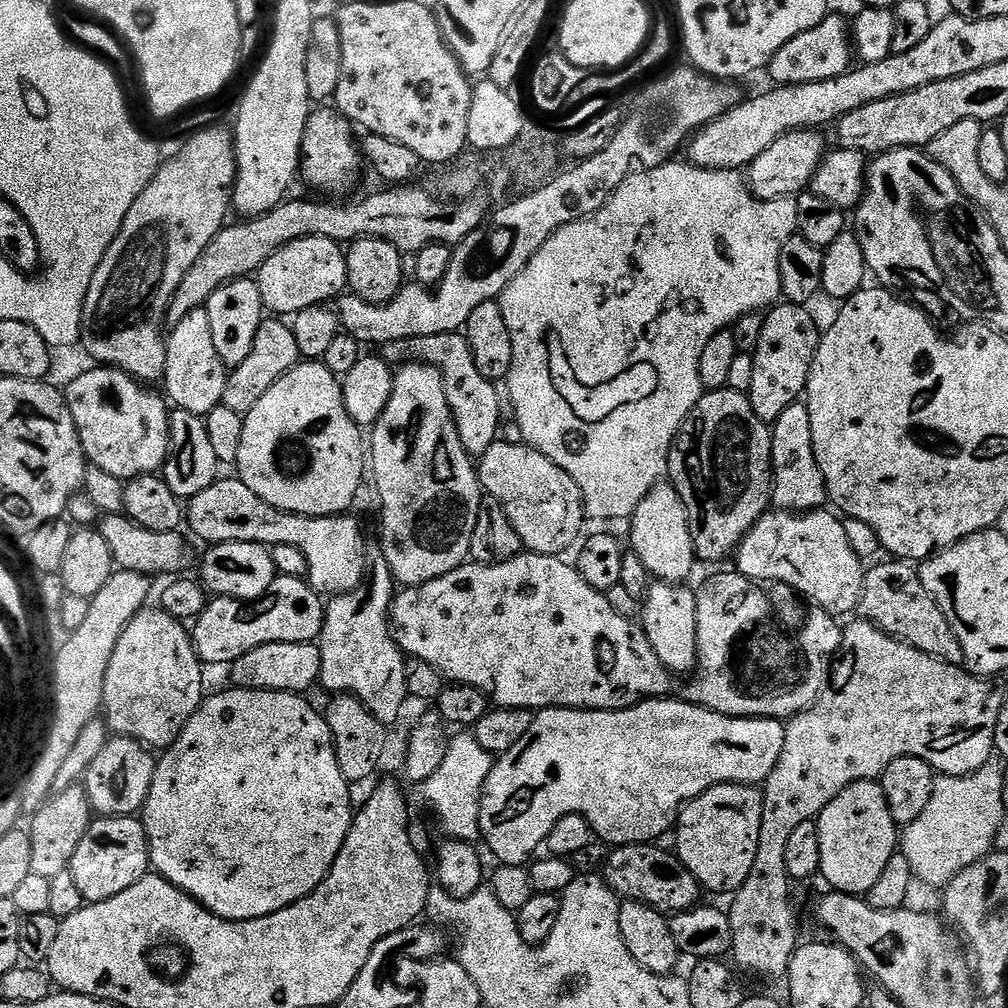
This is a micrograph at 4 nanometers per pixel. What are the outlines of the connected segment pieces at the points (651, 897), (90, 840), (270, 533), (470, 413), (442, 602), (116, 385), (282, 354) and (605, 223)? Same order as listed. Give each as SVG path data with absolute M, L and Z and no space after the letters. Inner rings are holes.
M655 843L622 844L613 847L607 853L602 875L617 896L629 900L643 900L651 908L665 914L684 912L701 903L702 889L694 874L686 870L679 856L656 848Z
M100 816L88 825L82 842L78 842L78 850L74 850L72 867L74 883L85 902L97 904L106 902L106 898L114 898L114 894L122 894L122 890L130 890L134 882L149 875L148 835L144 829L143 819L130 816Z
M239 478L233 480L217 479L216 483L206 486L202 494L191 497L186 504L186 524L192 527L192 532L200 540L205 540L205 545L225 544L226 542L254 542L265 546L285 544L286 546L298 546L302 554L306 554L306 577L314 591L325 597L340 596L344 592L353 592L365 579L366 556L364 560L364 548L358 541L363 538L364 532L360 529L358 521L352 514L338 516L299 516L293 512L283 512L274 506L270 506L250 486L246 486Z
M447 332L446 334L419 336L413 340L390 342L383 345L382 355L393 366L411 358L413 361L432 364L440 369L446 386L446 402L450 402L450 410L458 426L458 438L462 438L462 446L469 456L473 458L484 456L486 450L490 450L490 446L496 443L502 432L500 396L496 393L497 385L487 380L478 371L478 366L474 362L474 354L464 335L460 332Z
M524 550L520 555L510 558L510 562L501 564L465 562L442 578L434 578L425 584L405 587L403 590L397 591L390 613L390 623L396 637L396 644L405 657L430 662L430 666L437 668L445 681L474 686L485 692L493 705L502 708L527 708L529 710L589 708L599 712L613 712L634 706L641 700L667 697L670 673L667 668L662 666L662 662L658 662L658 654L654 654L643 627L639 623L622 618L622 614L617 614L611 608L607 595L594 590L594 586L590 586L590 582L586 582L586 578L582 578L579 570L569 561L567 564L566 561L567 559L558 556L543 556L537 552Z
M92 366L89 372L84 372L69 382L68 388L66 387L66 399L70 406L70 414L74 414L74 426L78 430L78 438L91 467L106 470L114 474L114 478L125 482L139 476L159 473L163 469L164 459L168 456L170 408L159 391L151 392L148 388L151 387L135 380L127 372L107 366Z
M265 318L258 326L258 334L254 334L254 346L250 346L246 362L229 371L224 391L225 406L241 414L254 410L254 405L263 398L266 390L270 390L270 386L274 386L282 374L289 372L301 360L298 338L294 338L291 323L280 318Z
M687 162L676 163L633 171L594 215L559 228L544 243L542 250L530 258L526 270L522 270L522 274L518 274L498 298L502 318L506 318L506 327L510 329L510 342L514 342L514 362L506 381L508 396L516 411L514 423L522 430L528 447L546 454L550 462L562 466L562 470L578 482L584 511L591 519L593 516L596 520L627 521L638 510L638 502L642 502L649 490L668 476L672 443L702 395L698 362L702 362L706 342L710 342L714 334L731 329L738 318L771 309L781 299L782 274L778 274L778 254L782 254L782 246L786 246L789 238L797 235L795 199L760 200L752 194L747 179L739 171L710 170Z

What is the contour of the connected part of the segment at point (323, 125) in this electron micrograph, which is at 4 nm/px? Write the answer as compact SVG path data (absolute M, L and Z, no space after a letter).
M335 110L313 111L309 115L302 142L302 180L310 187L317 188L320 191L317 193L340 198L343 197L340 196L343 192L348 192L355 186L356 179L360 176L362 153L354 136L352 140L352 131L353 125Z

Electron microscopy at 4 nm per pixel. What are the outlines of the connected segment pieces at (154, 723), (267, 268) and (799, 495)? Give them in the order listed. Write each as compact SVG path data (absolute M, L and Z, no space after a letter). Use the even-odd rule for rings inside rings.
M159 606L144 607L114 646L104 683L104 723L116 736L139 740L149 749L170 747L205 699L203 670L189 629Z
M302 238L277 250L261 266L255 281L265 309L277 317L292 318L307 308L335 301L348 288L348 258L345 249L330 238Z
M797 402L786 406L778 414L772 433L772 504L785 512L820 510L829 503L826 482L814 458L814 438L810 434L810 414L807 403Z

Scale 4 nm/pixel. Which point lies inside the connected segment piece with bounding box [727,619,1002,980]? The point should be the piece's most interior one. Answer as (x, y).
(885, 700)

